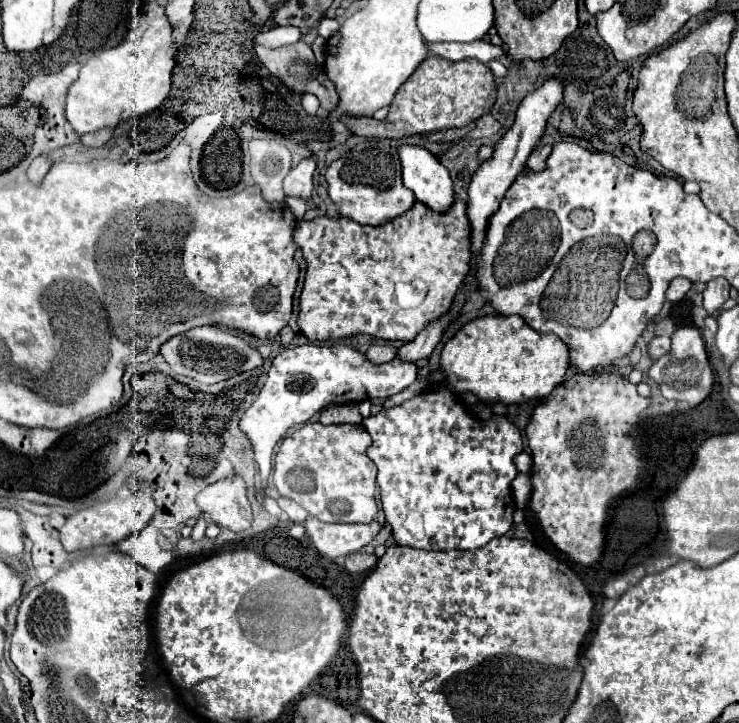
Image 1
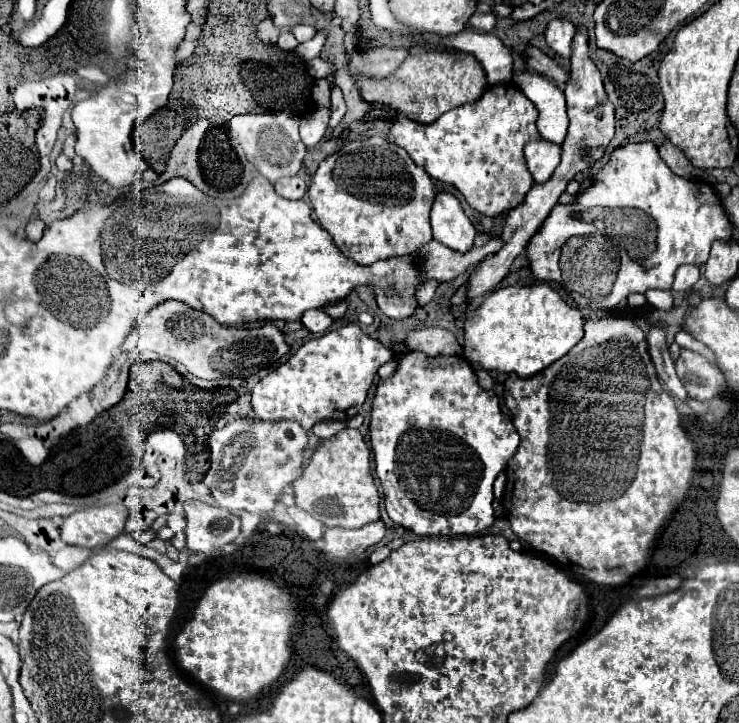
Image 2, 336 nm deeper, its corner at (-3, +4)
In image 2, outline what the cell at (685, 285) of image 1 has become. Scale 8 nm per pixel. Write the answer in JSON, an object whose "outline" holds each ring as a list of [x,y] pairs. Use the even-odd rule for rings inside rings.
{"outline":[[[683,264],[675,272],[673,290],[689,290],[699,280],[699,268],[693,264]]]}

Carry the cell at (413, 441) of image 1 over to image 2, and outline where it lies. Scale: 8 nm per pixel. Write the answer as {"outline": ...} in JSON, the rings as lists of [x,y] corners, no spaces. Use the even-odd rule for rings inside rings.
{"outline":[[[409,350],[403,354],[397,354],[397,370],[393,376],[389,376],[387,380],[379,380],[375,396],[373,396],[373,404],[371,404],[371,424],[369,424],[369,432],[371,432],[371,448],[373,448],[373,462],[375,462],[375,474],[381,482],[383,488],[383,498],[385,498],[385,508],[389,518],[411,530],[417,536],[471,536],[471,534],[481,534],[483,530],[487,530],[493,524],[493,482],[497,478],[497,474],[501,470],[505,470],[509,458],[513,458],[513,454],[517,452],[519,446],[519,434],[511,422],[511,418],[501,412],[499,406],[499,398],[493,394],[493,390],[485,390],[479,386],[479,380],[473,372],[473,368],[469,366],[469,362],[463,356],[427,356],[425,352],[419,350]]]}

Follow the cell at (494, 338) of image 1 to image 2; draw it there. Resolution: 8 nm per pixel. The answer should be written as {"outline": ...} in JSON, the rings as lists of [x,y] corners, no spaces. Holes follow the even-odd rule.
{"outline":[[[539,282],[533,286],[507,286],[489,294],[485,302],[465,320],[463,352],[473,364],[481,364],[485,370],[503,374],[515,372],[521,378],[529,378],[565,356],[583,338],[583,324],[585,320],[581,312],[575,306],[567,304],[547,282]]]}

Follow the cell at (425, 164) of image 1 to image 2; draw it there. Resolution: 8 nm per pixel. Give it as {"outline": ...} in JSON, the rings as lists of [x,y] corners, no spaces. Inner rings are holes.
{"outline":[[[439,192],[431,210],[433,238],[455,252],[469,252],[475,228],[465,216],[459,200],[449,192]]]}

